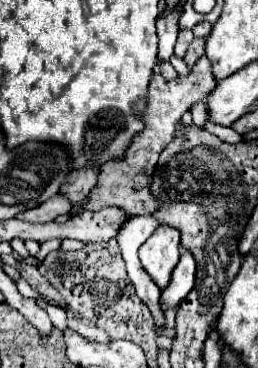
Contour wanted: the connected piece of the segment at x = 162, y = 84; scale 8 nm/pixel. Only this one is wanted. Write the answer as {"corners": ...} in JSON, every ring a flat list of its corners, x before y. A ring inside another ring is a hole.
{"corners":[[206,55,194,65,190,75,186,75,186,77,176,77,172,81,166,81,164,77,154,75,150,81,150,101,148,101,146,119,144,119,146,121,144,131,134,137,134,141,126,153,126,159,108,161,106,165,102,165,98,183,88,193,88,203,84,205,84,209,100,211,108,205,116,205,116,207,126,209,130,215,156,213,160,203,158,203,158,199,154,199,154,195,150,195,150,183,152,183,152,175,154,175,158,157,164,151,164,147,172,141,174,125,178,123,178,119,186,111,190,111,190,107,194,103,208,99,208,95,214,87,216,87,216,79,212,75,212,67,210,67,210,61]]}

